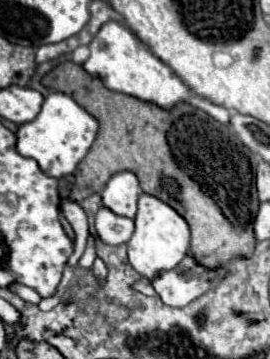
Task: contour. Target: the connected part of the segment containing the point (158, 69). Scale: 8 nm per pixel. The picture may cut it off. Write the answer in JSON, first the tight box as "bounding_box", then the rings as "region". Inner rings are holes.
{"bounding_box":[83,21,229,123],"region":[[[117,21],[105,23],[101,27],[101,31],[89,43],[89,49],[91,49],[91,55],[83,63],[83,69],[93,77],[97,75],[107,89],[127,93],[131,97],[137,97],[137,99],[145,101],[145,103],[155,103],[157,107],[161,107],[165,111],[171,111],[179,103],[187,103],[187,105],[203,109],[211,117],[219,119],[221,123],[229,123],[229,111],[225,107],[215,105],[209,99],[205,99],[201,95],[195,95],[191,89],[187,89],[187,85],[161,59],[157,59],[145,43],[141,43],[121,23],[117,23]]]}

